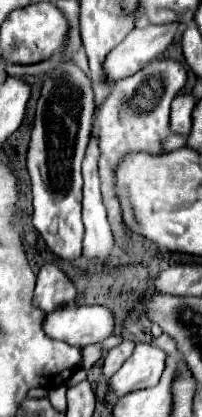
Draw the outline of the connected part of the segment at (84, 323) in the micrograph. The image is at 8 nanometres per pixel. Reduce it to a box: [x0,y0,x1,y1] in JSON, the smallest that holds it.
[43,306,113,348]

